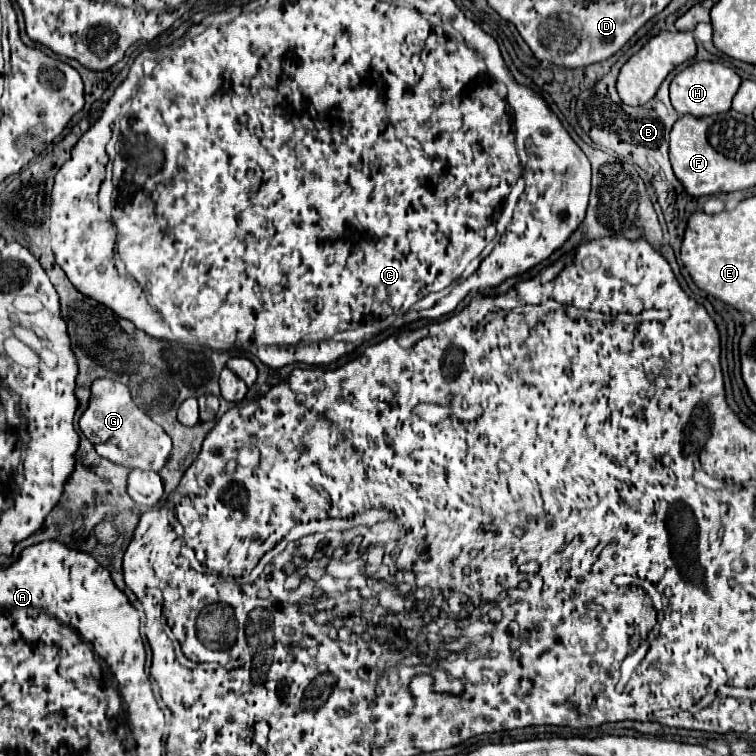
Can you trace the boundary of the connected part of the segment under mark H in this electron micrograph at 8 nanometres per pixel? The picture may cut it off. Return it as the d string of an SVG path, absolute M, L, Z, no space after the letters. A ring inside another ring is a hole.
M697 61L679 71L669 89L671 89L671 103L677 109L679 115L695 115L695 117L705 117L713 113L723 113L731 109L731 99L737 93L741 83L741 77L725 67L723 63L717 61Z

